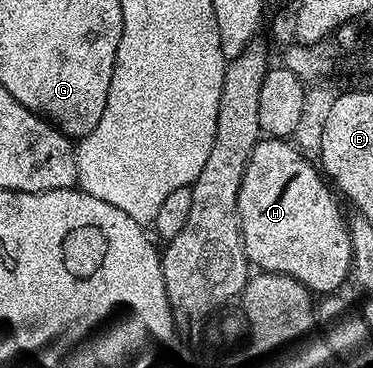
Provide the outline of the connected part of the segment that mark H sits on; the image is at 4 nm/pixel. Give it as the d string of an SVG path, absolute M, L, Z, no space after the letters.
M266 137L259 140L248 159L238 196L242 246L251 266L268 273L288 275L304 283L311 294L334 295L345 283L346 276L349 278L352 273L354 246L351 234L347 222L342 222L342 213L338 210L339 198L332 192L315 162L313 165L296 146L290 144L294 143L280 137Z

